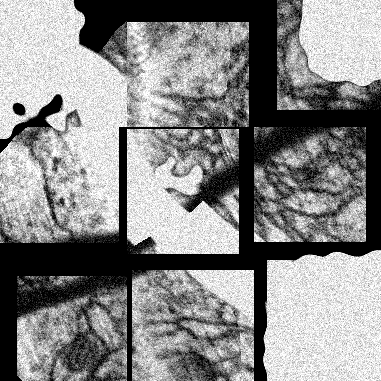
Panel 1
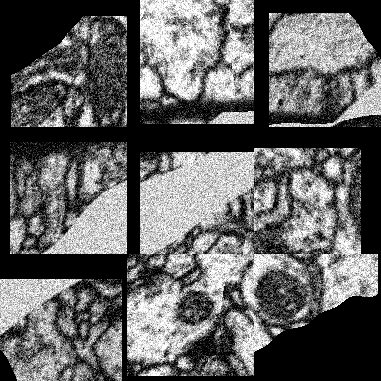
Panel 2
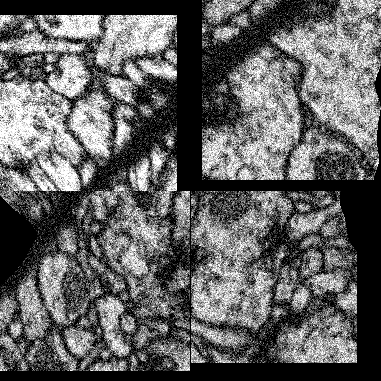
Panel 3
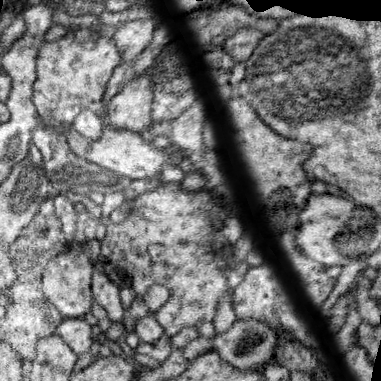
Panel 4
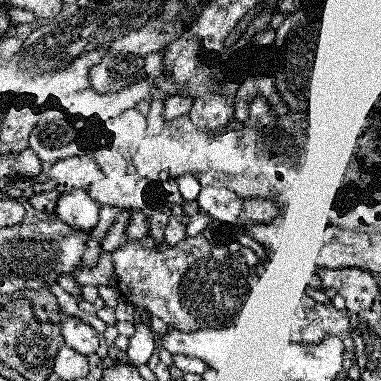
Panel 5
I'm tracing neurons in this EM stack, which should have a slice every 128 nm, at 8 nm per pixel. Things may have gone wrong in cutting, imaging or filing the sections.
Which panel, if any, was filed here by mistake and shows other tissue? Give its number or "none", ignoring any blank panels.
none

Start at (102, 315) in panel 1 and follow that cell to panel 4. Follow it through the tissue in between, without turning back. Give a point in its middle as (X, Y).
(88, 125)

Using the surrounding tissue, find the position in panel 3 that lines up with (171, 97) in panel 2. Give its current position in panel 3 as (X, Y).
(75, 164)

